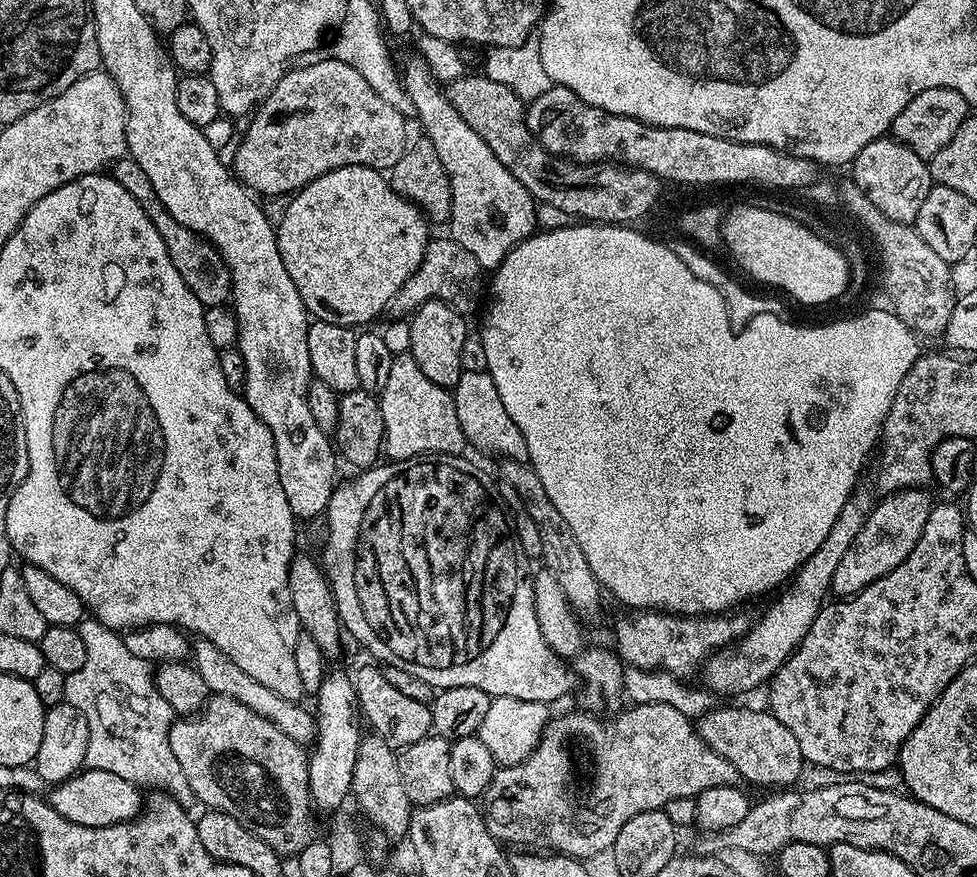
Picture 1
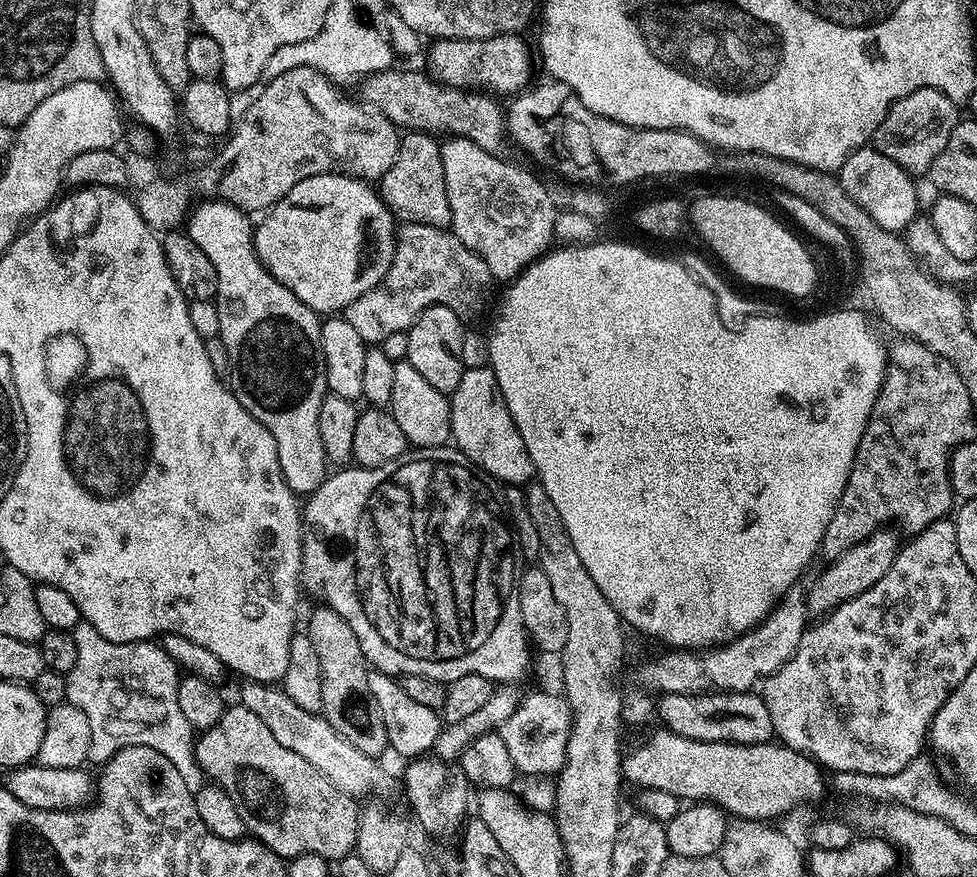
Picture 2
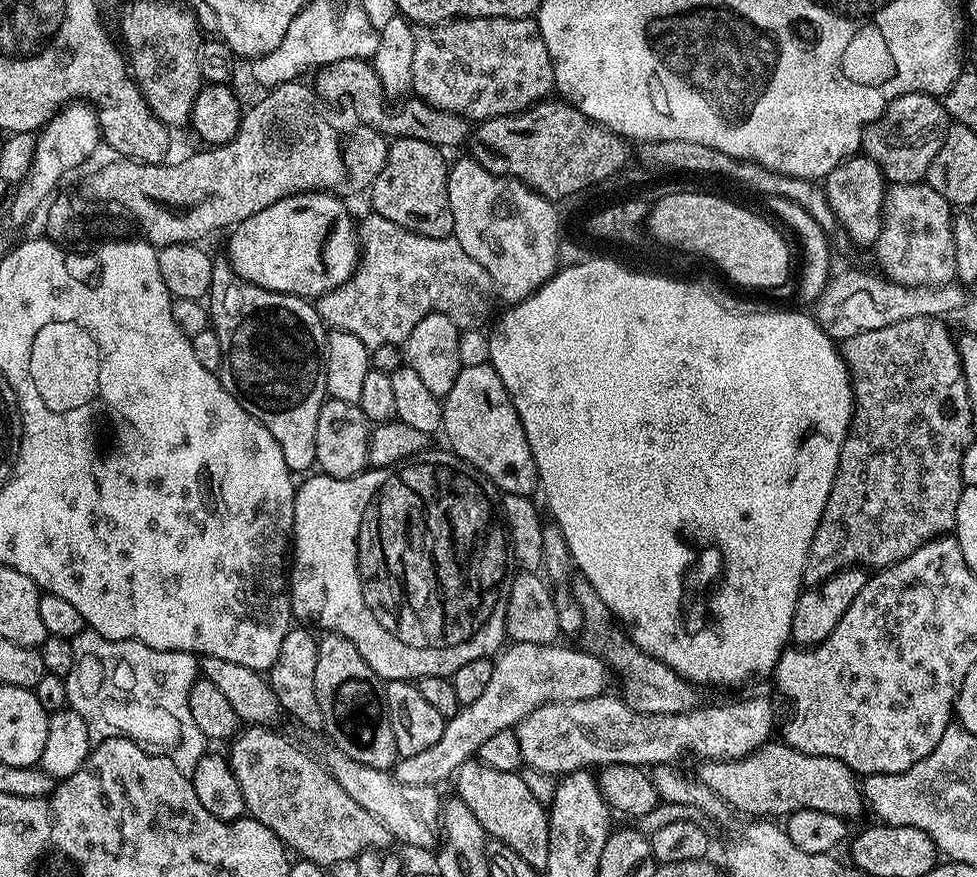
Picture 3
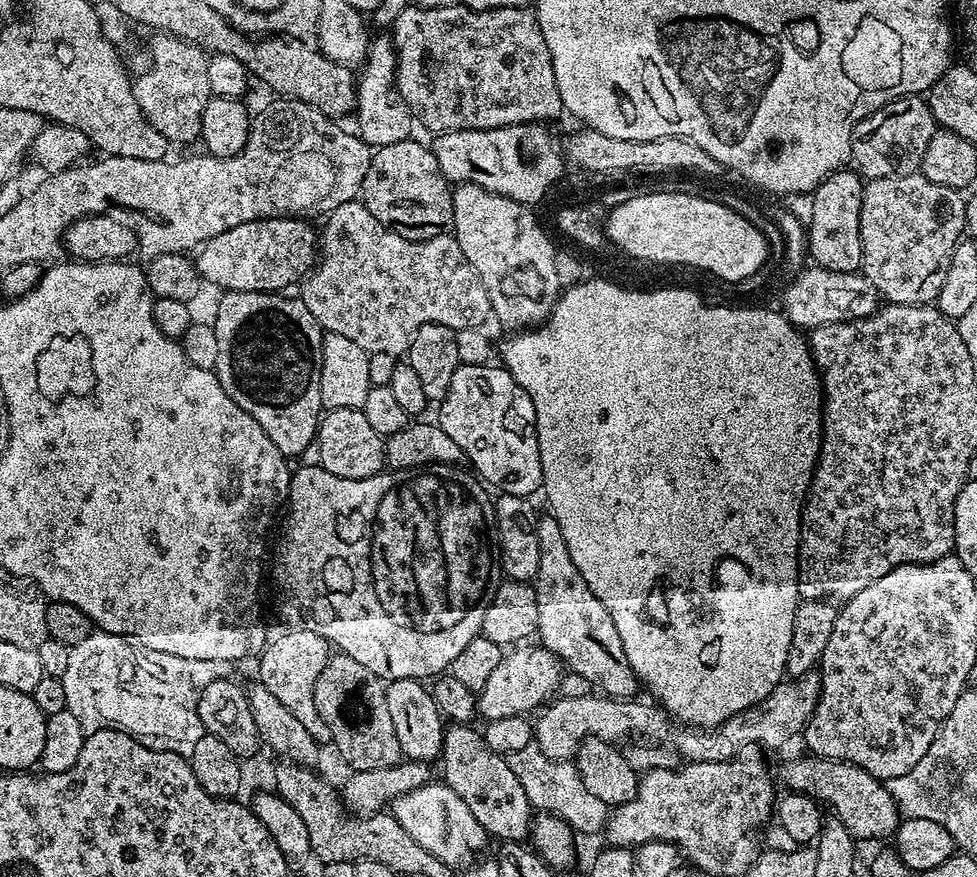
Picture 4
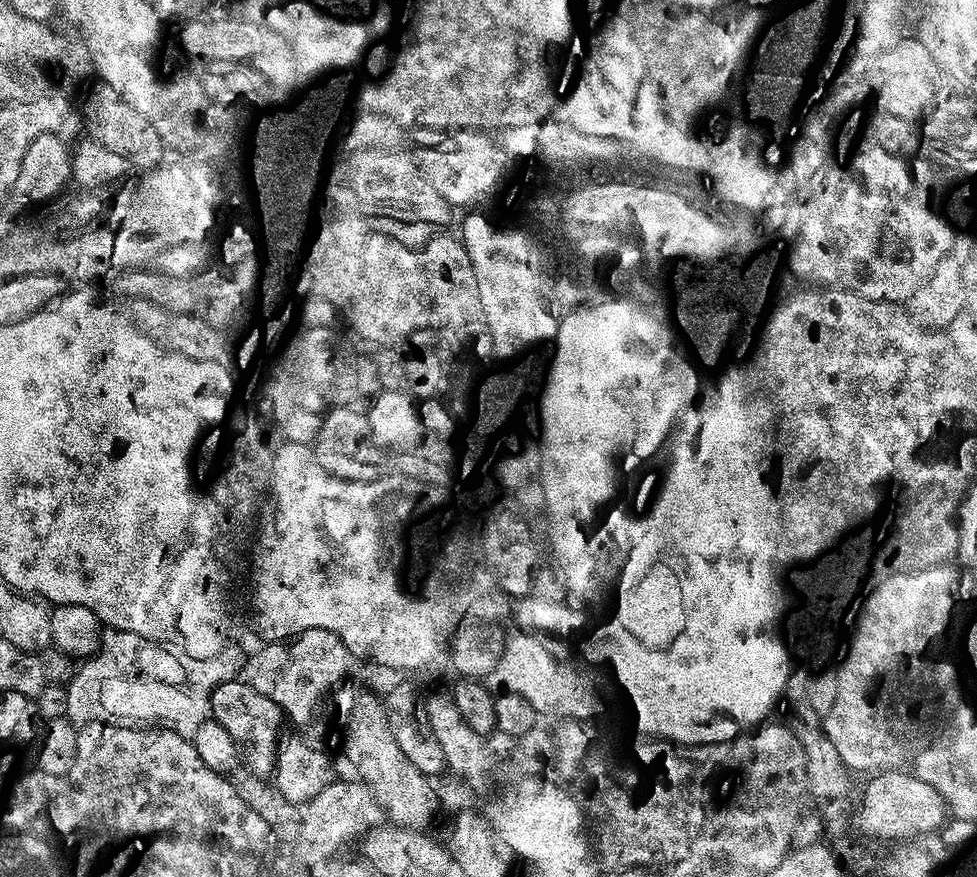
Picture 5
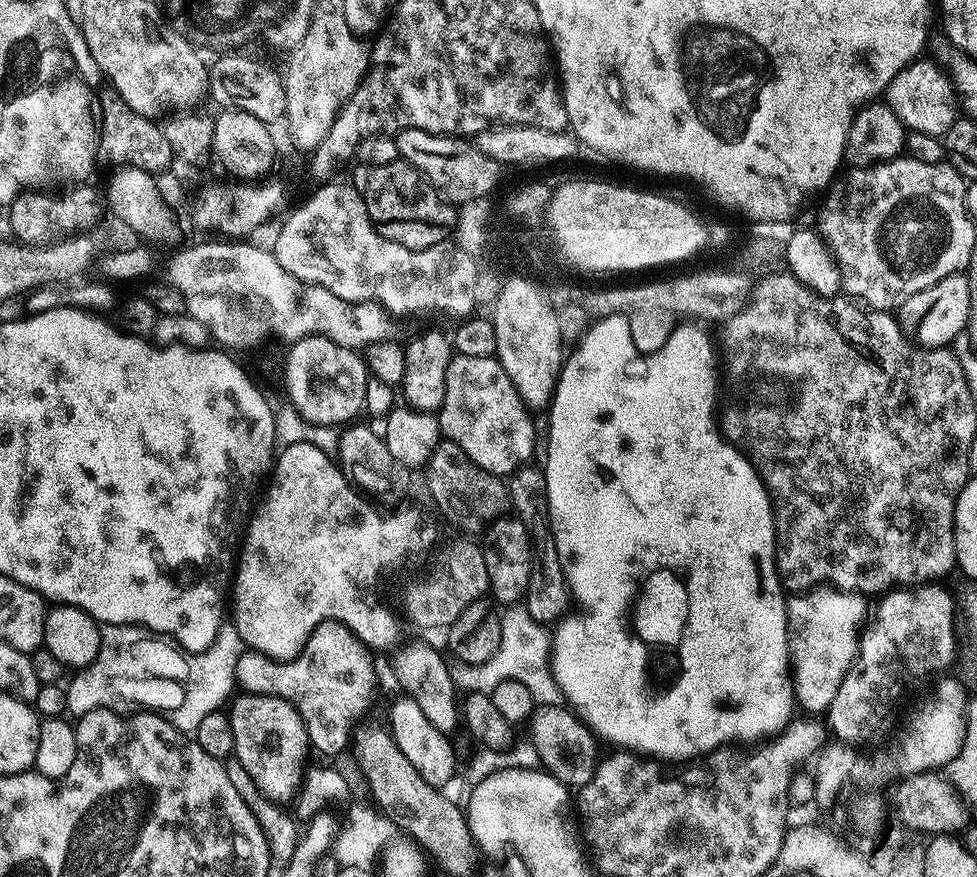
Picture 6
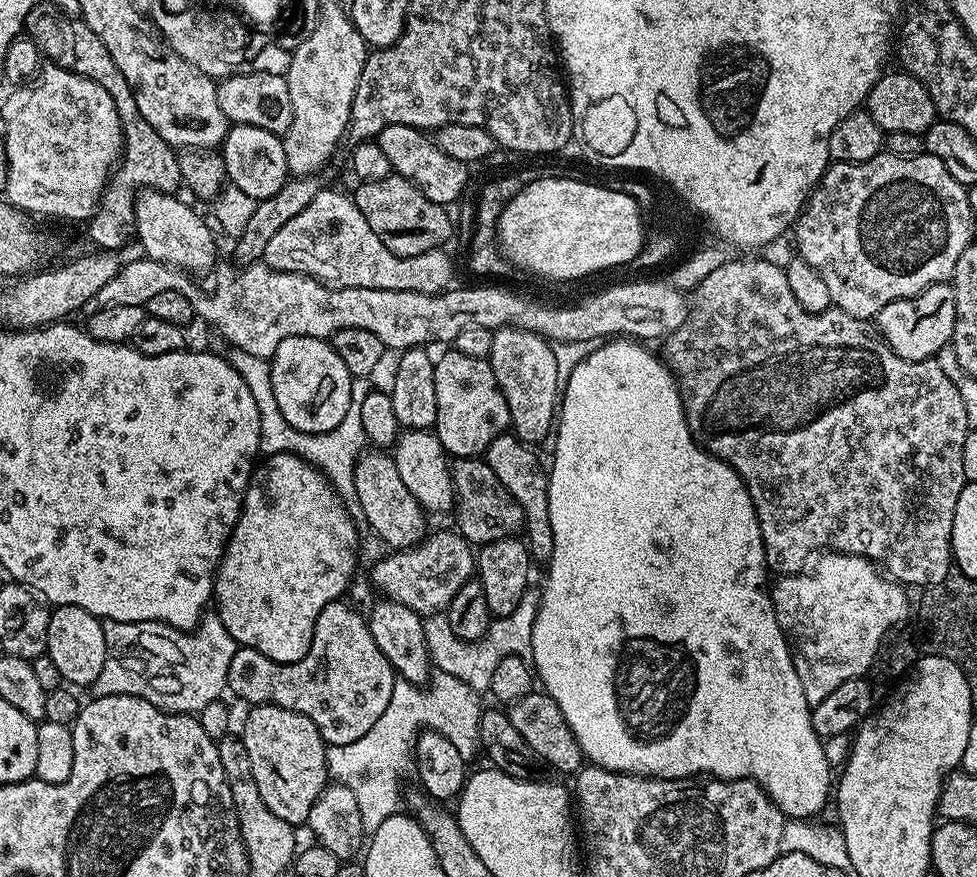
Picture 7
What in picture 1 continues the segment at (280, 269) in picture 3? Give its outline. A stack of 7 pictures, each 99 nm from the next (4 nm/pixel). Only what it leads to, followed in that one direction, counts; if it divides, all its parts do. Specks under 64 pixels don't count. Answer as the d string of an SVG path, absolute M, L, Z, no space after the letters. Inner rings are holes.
M365 164L342 166L338 170L330 170L326 174L311 180L305 188L301 188L299 192L295 193L288 202L289 204L284 208L284 217L281 218L280 224L278 220L275 225L276 241L278 242L278 254L282 254L282 266L286 266L286 274L290 274L294 286L298 286L298 294L302 298L304 307L318 320L334 322L335 324L347 324L349 326L357 326L356 324L364 324L360 326L371 325L368 323L391 300L393 303L399 297L402 286L416 273L418 266L424 260L424 253L428 251L428 241L430 239L430 233L428 233L430 224L424 213L415 204L411 204L406 197L399 196L395 192L389 177L383 171L367 168Z

